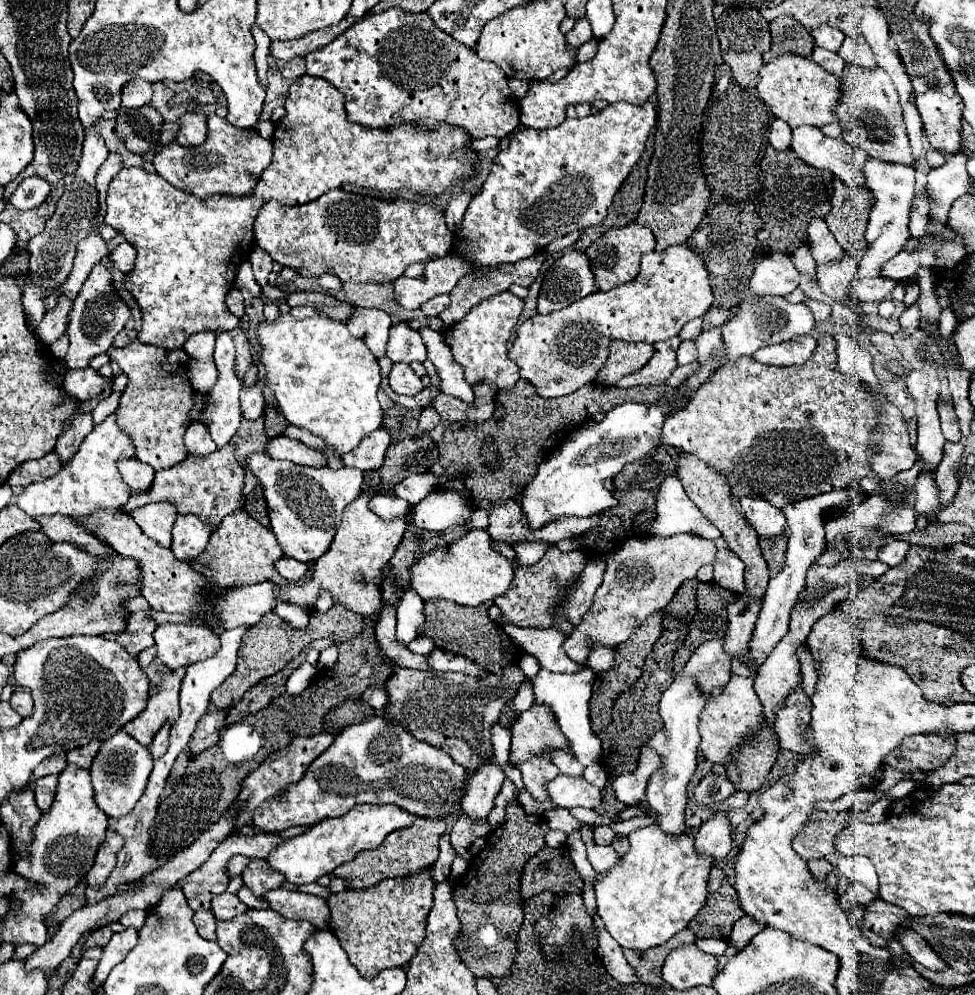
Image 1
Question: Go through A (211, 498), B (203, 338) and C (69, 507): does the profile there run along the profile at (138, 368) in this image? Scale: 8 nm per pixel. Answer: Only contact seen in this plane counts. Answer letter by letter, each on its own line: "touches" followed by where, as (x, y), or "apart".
A: touches (172, 465)
B: touches (187, 377)
C: touches (126, 432)

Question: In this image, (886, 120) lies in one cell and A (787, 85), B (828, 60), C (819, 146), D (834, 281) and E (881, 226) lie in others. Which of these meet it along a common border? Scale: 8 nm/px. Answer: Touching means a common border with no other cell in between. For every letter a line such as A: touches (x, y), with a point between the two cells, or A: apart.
A: touches (837, 100)
B: touches (843, 70)
C: touches (851, 146)
D: apart
E: touches (890, 161)

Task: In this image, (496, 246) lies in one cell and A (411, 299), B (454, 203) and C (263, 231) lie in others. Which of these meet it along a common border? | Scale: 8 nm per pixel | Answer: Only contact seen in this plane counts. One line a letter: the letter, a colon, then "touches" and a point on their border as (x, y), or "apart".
A: touches (463, 258)
B: touches (463, 214)
C: touches (451, 241)

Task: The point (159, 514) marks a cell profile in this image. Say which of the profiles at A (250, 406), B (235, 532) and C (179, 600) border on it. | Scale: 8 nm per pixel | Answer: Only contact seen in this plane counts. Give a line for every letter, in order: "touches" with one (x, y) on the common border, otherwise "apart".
A: apart
B: apart
C: touches (147, 535)

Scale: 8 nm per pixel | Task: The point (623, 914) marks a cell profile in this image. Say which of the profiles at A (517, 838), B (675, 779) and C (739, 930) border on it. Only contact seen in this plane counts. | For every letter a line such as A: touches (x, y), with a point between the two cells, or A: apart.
A: apart
B: touches (671, 835)
C: apart

